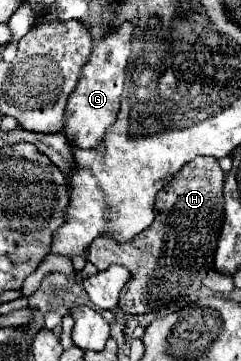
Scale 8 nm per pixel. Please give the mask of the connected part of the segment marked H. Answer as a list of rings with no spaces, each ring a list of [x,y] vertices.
[[[197,157],[189,165],[183,165],[181,171],[165,185],[155,199],[155,221],[141,231],[133,241],[117,243],[113,237],[97,237],[89,247],[91,263],[97,269],[107,269],[113,263],[121,263],[131,271],[131,281],[123,287],[119,295],[119,307],[131,315],[143,315],[175,305],[179,299],[189,297],[201,287],[207,271],[213,267],[213,257],[217,249],[217,239],[223,227],[223,169],[213,157]]]

